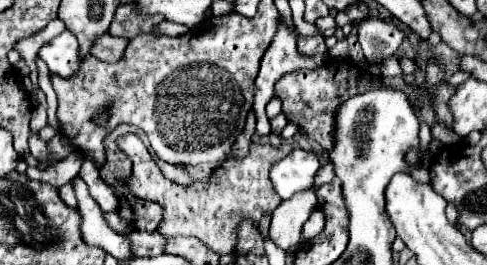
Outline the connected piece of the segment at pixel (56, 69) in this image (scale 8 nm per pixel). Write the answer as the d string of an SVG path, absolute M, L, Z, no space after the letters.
M64 31L58 37L54 37L50 43L46 43L40 51L38 57L44 59L48 65L50 73L56 73L62 79L70 79L78 75L82 67L82 55L80 55L80 45L74 33Z

